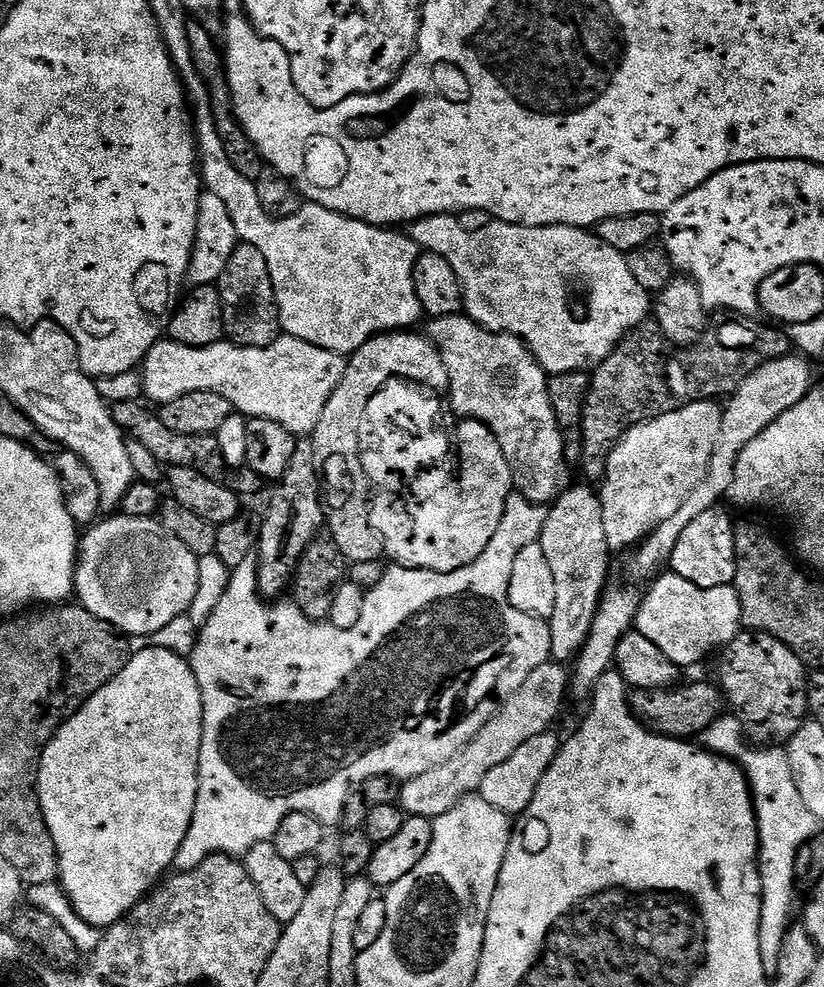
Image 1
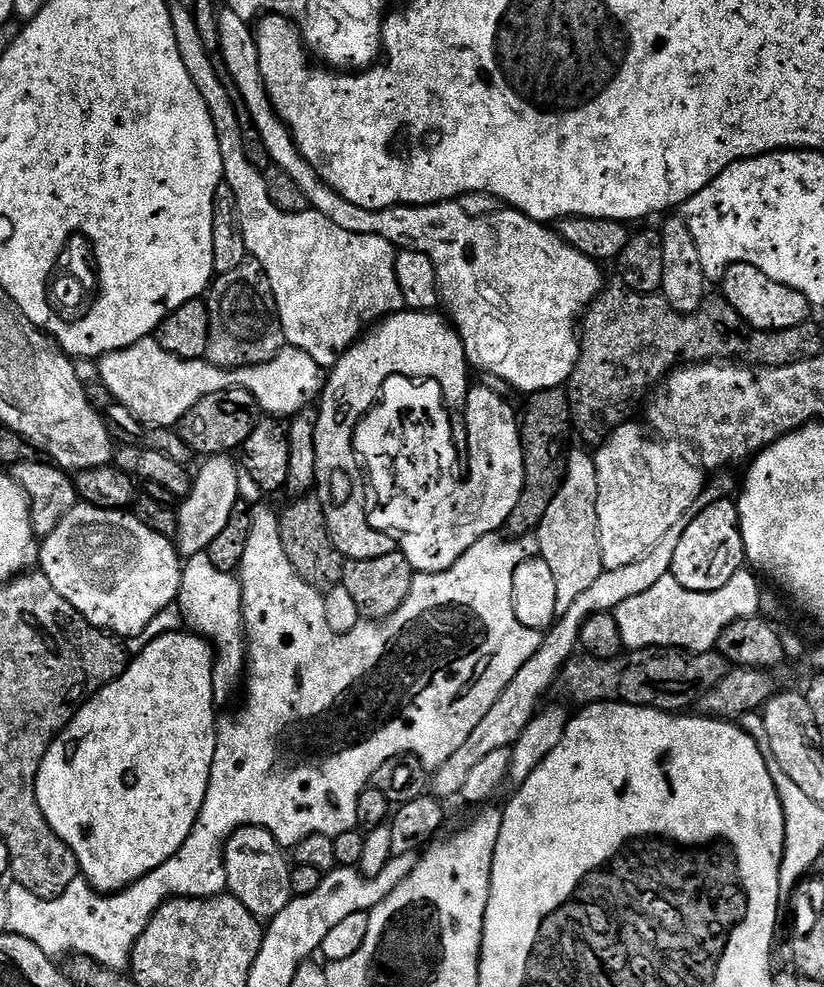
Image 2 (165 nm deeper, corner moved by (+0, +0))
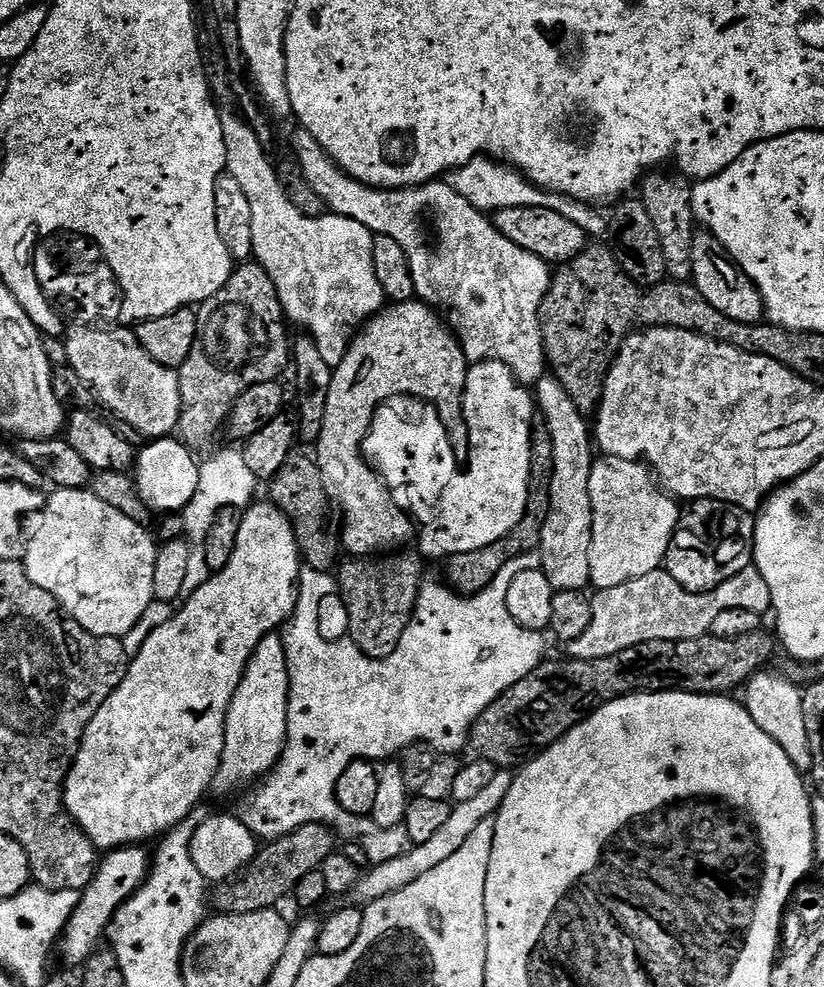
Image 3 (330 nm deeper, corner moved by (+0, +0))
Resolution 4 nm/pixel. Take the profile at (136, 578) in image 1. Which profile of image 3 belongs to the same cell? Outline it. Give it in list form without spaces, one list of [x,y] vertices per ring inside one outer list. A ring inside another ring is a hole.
[[[56,488],[53,493],[47,497],[44,508],[37,510],[23,521],[23,535],[26,537],[26,543],[22,563],[26,574],[30,578],[30,582],[34,582],[34,586],[42,586],[42,590],[46,590],[46,594],[54,594],[61,609],[71,619],[76,620],[78,626],[82,626],[90,634],[123,638],[130,630],[134,629],[135,624],[142,618],[142,614],[154,599],[154,562],[158,551],[157,541],[152,541],[152,536],[148,533],[149,529],[145,525],[126,518],[126,514],[118,514],[118,510],[114,510],[114,506],[106,506],[106,502],[102,502],[102,498],[98,498],[90,490]]]

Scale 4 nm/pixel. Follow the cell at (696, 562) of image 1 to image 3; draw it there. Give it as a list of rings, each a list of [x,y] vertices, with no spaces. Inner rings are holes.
[[[698,500],[689,508],[672,535],[666,570],[687,592],[709,592],[753,563],[756,516],[721,500]]]

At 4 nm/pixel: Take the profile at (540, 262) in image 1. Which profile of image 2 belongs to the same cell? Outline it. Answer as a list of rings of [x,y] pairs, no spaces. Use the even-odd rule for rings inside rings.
[[[227,6],[219,9],[220,21],[218,22],[218,38],[220,39],[220,51],[218,53],[219,59],[226,62],[226,70],[230,70],[230,78],[234,78],[234,86],[236,87],[235,95],[238,97],[239,103],[248,111],[251,127],[258,130],[258,134],[262,138],[262,146],[266,146],[266,154],[270,154],[272,159],[272,167],[278,170],[283,170],[284,173],[302,189],[302,194],[306,194],[308,199],[308,207],[311,211],[322,214],[322,218],[330,218],[330,222],[334,222],[334,226],[338,226],[341,230],[346,230],[350,234],[374,234],[386,238],[386,242],[395,244],[397,249],[407,250],[409,252],[421,252],[426,254],[426,258],[430,258],[430,262],[434,262],[434,270],[438,270],[438,286],[440,287],[440,298],[443,307],[448,307],[446,311],[447,319],[450,321],[453,328],[455,328],[460,340],[464,344],[466,350],[466,358],[469,365],[473,369],[476,368],[480,372],[489,372],[492,376],[497,376],[500,380],[505,380],[512,388],[517,388],[523,394],[531,394],[538,390],[550,390],[551,388],[559,388],[567,385],[568,379],[572,376],[574,366],[580,357],[580,337],[578,335],[578,321],[583,317],[588,310],[588,305],[600,295],[602,289],[605,287],[606,279],[600,273],[601,265],[597,261],[586,258],[586,254],[582,254],[578,250],[574,250],[574,246],[570,246],[566,241],[560,237],[559,231],[550,229],[539,220],[532,220],[529,216],[524,215],[523,212],[515,210],[499,210],[491,213],[486,217],[468,217],[465,210],[462,210],[456,202],[445,202],[442,204],[397,204],[394,208],[383,208],[375,212],[374,210],[366,210],[362,206],[354,206],[350,202],[346,202],[346,198],[342,198],[342,194],[338,194],[333,188],[322,180],[318,174],[318,170],[314,170],[314,166],[310,166],[310,162],[306,162],[306,158],[302,154],[302,150],[298,148],[292,137],[292,131],[283,124],[280,116],[272,108],[272,103],[268,97],[268,91],[264,85],[262,78],[262,62],[258,58],[258,46],[256,45],[256,34],[253,25],[247,20],[238,18],[234,14],[234,10]]]

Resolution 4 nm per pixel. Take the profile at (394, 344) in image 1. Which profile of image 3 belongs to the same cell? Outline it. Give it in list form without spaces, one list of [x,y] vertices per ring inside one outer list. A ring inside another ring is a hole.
[[[410,299],[405,304],[389,303],[381,308],[357,332],[342,362],[332,370],[330,394],[326,398],[326,418],[322,421],[322,434],[314,445],[314,459],[322,470],[326,494],[338,509],[338,516],[342,521],[342,548],[349,557],[376,558],[381,554],[407,549],[418,532],[413,517],[401,507],[397,497],[388,491],[388,485],[381,480],[380,473],[365,460],[364,440],[371,430],[376,412],[381,405],[392,400],[391,396],[400,398],[404,393],[435,404],[443,417],[451,447],[455,448],[457,453],[467,453],[468,427],[464,417],[464,391],[469,367],[464,348],[451,327],[429,305]]]

